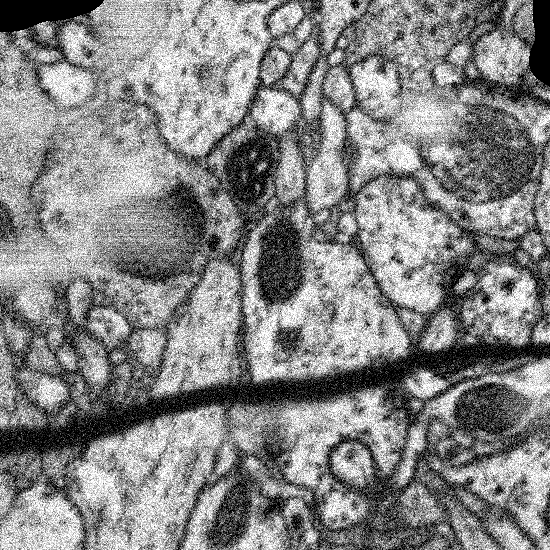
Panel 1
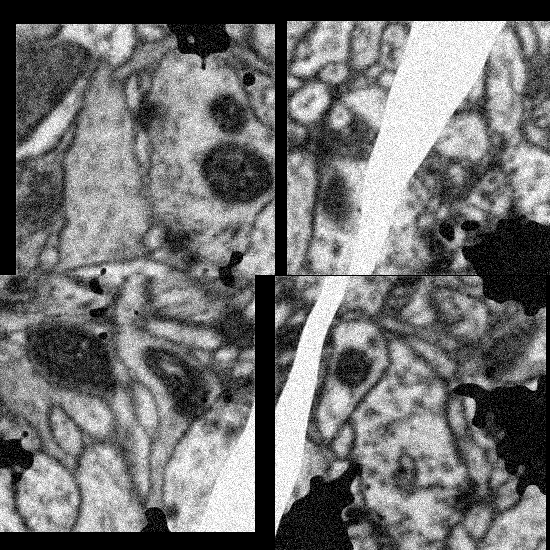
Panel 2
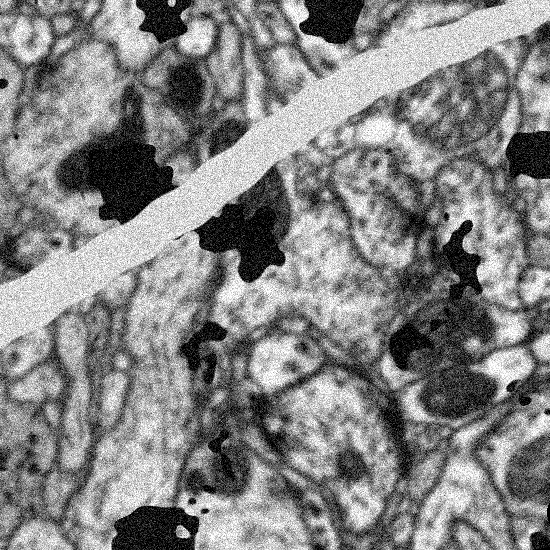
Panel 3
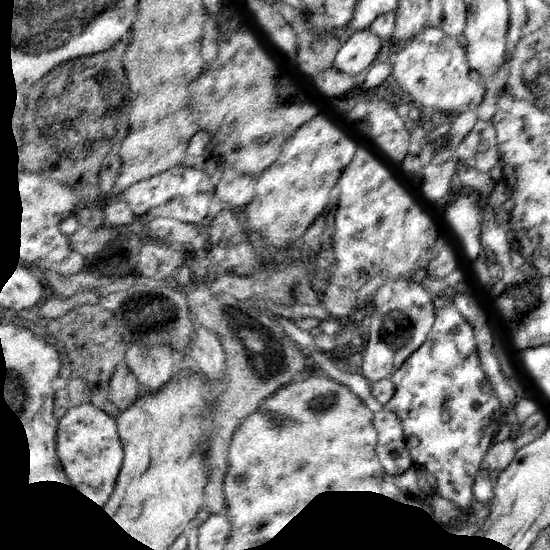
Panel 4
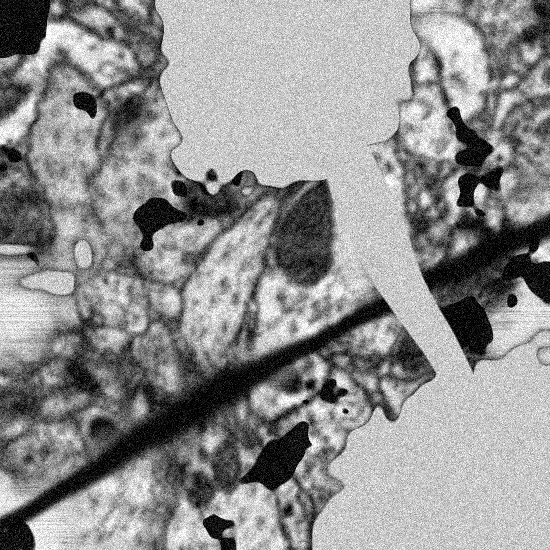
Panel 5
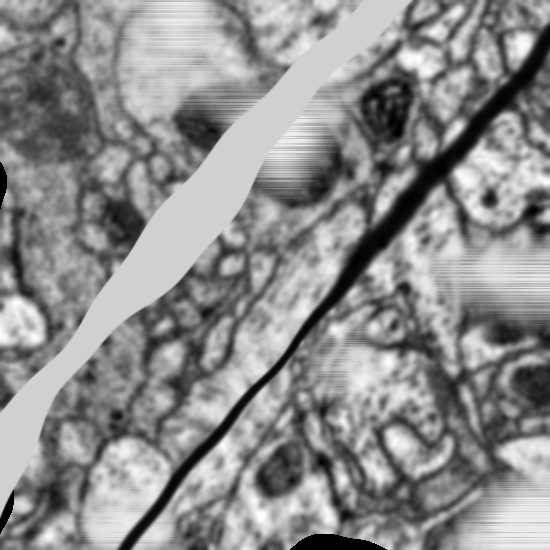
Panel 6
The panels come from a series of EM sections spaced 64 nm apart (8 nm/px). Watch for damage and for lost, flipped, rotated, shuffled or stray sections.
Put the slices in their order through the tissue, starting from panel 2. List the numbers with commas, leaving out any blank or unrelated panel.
2, 4, 5, 3, 1, 6

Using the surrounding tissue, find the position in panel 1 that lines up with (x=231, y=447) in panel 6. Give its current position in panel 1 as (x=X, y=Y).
(x=170, y=512)

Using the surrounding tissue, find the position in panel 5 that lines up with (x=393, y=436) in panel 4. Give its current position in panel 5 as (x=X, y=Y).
(x=293, y=497)

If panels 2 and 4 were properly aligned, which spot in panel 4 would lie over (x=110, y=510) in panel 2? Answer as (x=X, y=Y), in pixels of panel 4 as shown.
(x=156, y=471)

